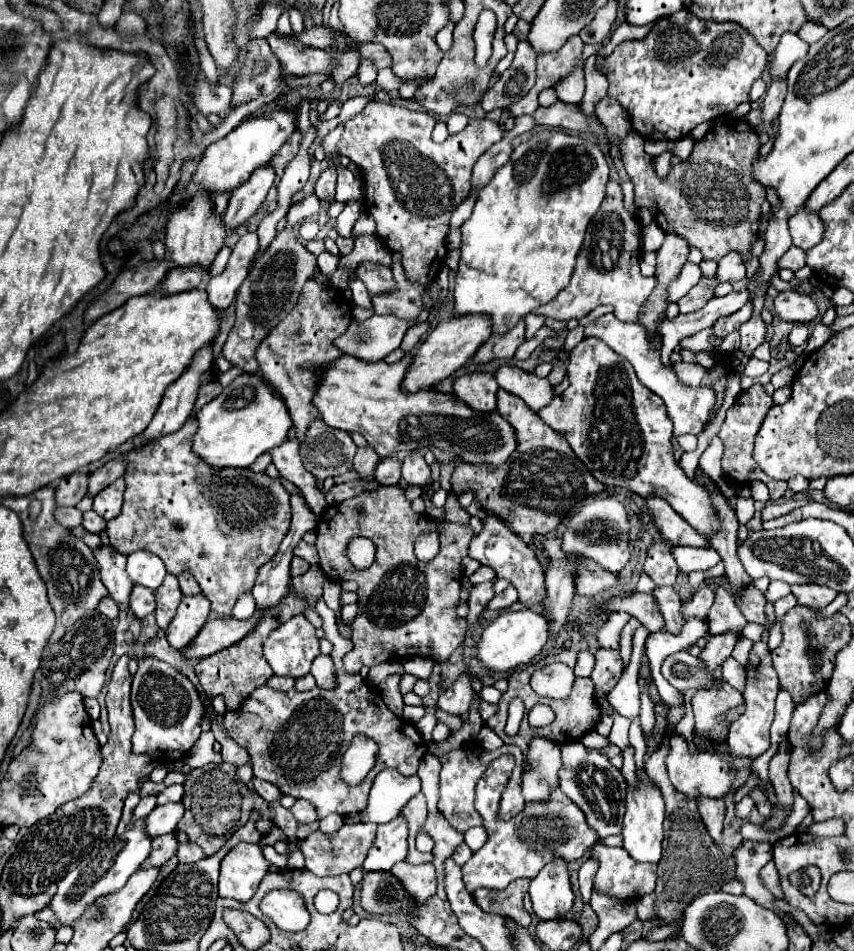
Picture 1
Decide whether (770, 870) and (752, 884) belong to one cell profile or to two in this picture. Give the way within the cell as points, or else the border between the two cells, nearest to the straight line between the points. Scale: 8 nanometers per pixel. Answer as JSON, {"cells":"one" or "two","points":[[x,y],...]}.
{"cells":"two","points":[[772,861],[769,862],[761,870],[760,875],[763,879],[763,882],[768,886],[768,889],[772,891],[772,893],[776,896],[776,899]]}

